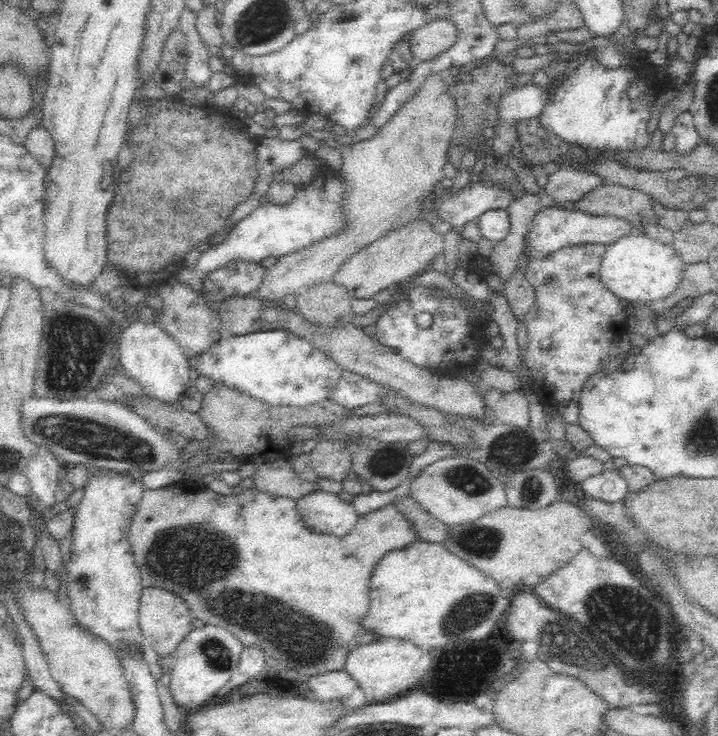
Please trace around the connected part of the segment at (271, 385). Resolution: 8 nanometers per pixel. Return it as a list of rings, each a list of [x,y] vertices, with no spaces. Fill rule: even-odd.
[[[279,329],[255,331],[242,335],[225,334],[218,343],[211,346],[209,351],[199,357],[189,359],[189,364],[195,364],[199,373],[211,374],[215,381],[223,380],[270,404],[280,404],[281,402],[281,404],[299,404],[300,406],[328,399],[328,392],[338,378],[339,368],[331,358],[314,348],[308,340]]]

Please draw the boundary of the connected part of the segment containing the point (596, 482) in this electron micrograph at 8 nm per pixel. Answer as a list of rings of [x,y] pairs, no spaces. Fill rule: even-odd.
[[[615,468],[600,473],[581,482],[584,496],[609,504],[624,498],[629,488],[621,469]]]

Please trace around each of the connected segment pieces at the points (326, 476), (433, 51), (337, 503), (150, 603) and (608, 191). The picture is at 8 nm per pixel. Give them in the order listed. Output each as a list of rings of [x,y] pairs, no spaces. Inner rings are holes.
[[[338,441],[318,443],[310,458],[312,468],[322,480],[346,482],[348,472],[353,468],[349,449]]]
[[[431,19],[424,26],[412,30],[408,46],[415,62],[430,60],[439,52],[452,46],[456,38],[456,27],[444,19]]]
[[[318,488],[295,501],[296,513],[314,532],[342,536],[354,526],[359,517],[353,503],[348,503],[338,493],[321,491]]]
[[[146,586],[141,596],[139,625],[142,634],[147,640],[146,644],[151,646],[162,658],[170,656],[178,644],[186,638],[194,629],[192,622],[197,615],[189,603],[177,592],[160,588],[160,586]]]
[[[602,184],[573,202],[577,210],[590,215],[634,219],[639,213],[655,214],[652,197],[630,186]]]

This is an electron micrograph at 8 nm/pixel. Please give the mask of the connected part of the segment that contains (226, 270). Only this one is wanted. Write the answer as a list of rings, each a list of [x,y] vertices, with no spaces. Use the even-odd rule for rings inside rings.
[[[239,259],[213,271],[204,281],[205,291],[217,298],[228,294],[255,293],[268,276],[261,261]]]

